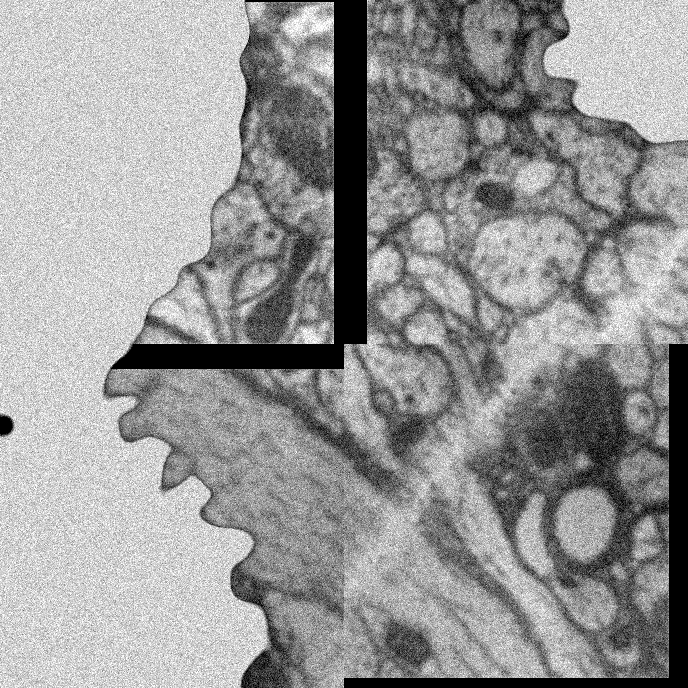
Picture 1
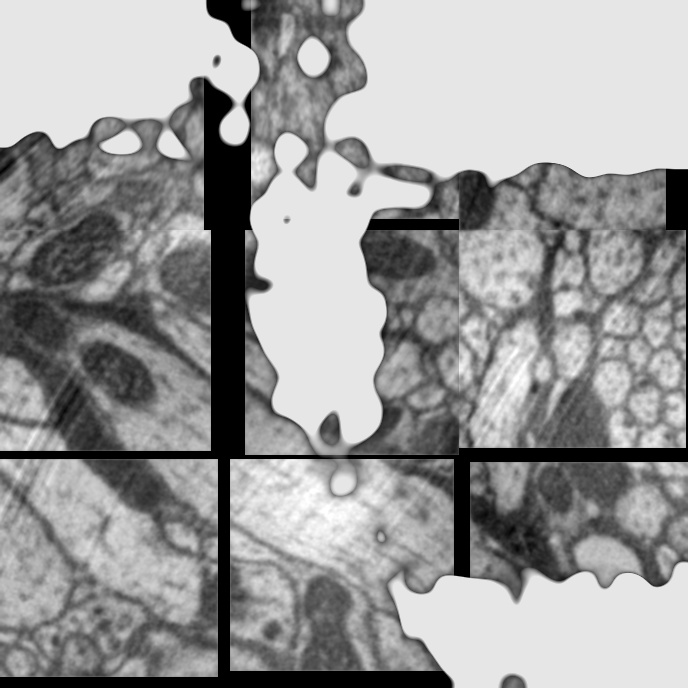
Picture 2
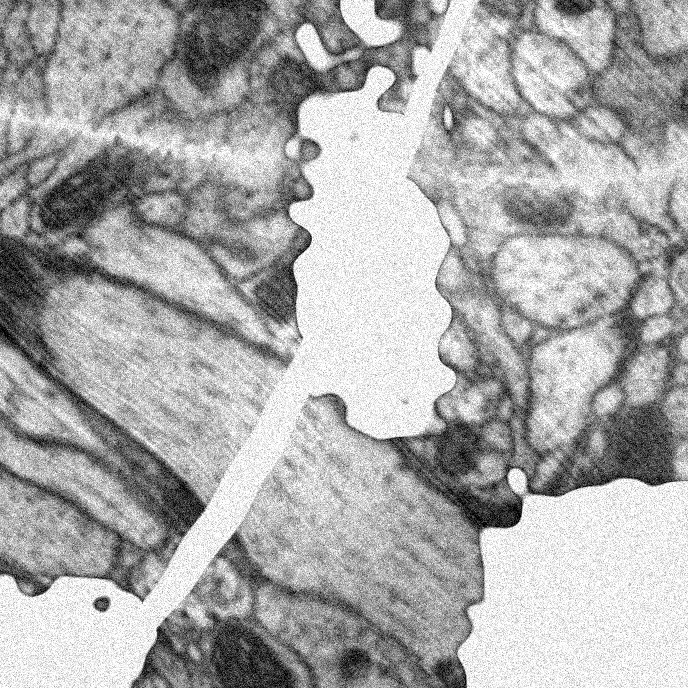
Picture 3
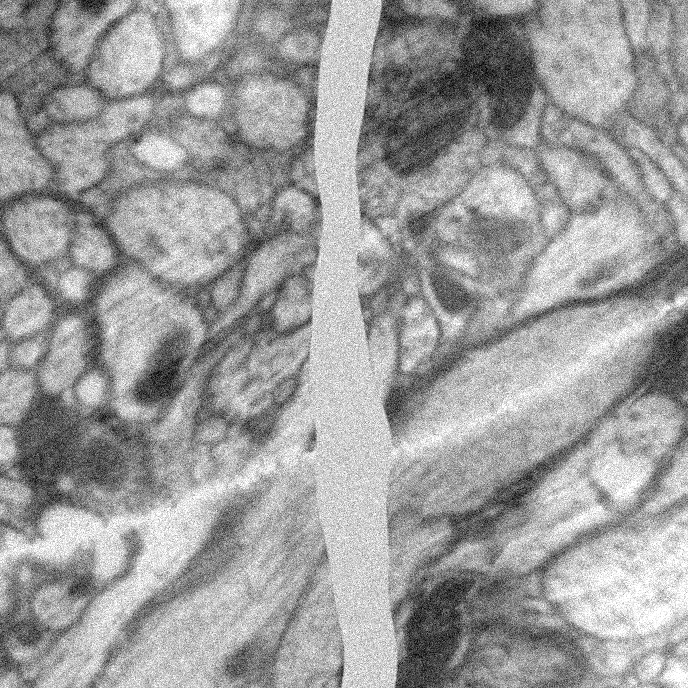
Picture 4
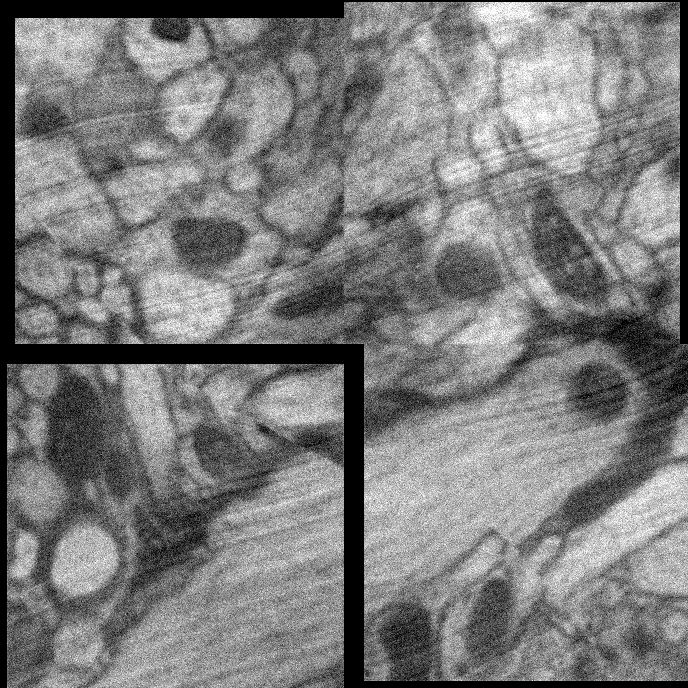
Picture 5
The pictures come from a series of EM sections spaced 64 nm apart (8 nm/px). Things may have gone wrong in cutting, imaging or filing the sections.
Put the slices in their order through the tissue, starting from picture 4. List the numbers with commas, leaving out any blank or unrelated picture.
4, 1, 3, 5, 2

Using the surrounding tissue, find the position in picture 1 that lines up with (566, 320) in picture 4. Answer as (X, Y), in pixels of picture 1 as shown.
(160, 339)

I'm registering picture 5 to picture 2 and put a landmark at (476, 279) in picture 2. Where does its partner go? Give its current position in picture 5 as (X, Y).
(207, 328)

